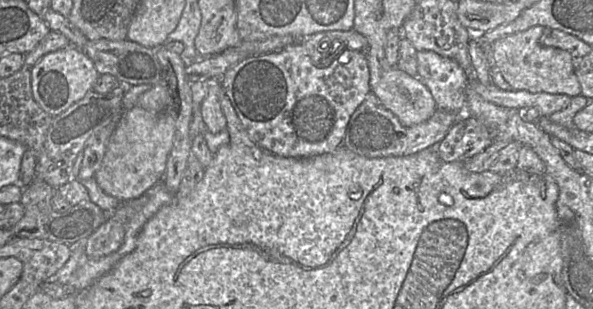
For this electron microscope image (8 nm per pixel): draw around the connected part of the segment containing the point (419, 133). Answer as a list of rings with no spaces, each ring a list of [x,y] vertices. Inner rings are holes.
[[[370,92],[350,117],[342,146],[360,156],[367,158],[408,156],[427,148],[435,148],[458,119],[459,114],[437,109],[433,116],[427,121],[411,127],[405,127],[390,110],[383,106],[378,97],[373,92]]]

